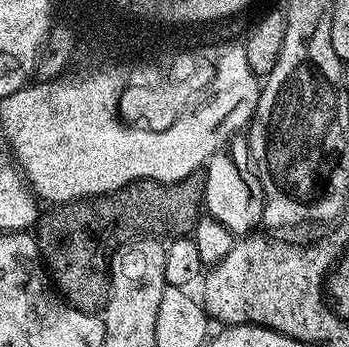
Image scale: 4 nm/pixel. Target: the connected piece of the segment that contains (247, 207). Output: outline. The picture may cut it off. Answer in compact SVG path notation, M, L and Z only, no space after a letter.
M245 139L230 141L228 150L217 152L204 168L204 208L220 226L224 226L235 237L241 238L255 231L262 224L264 194L254 173L254 164L250 160L250 145Z

